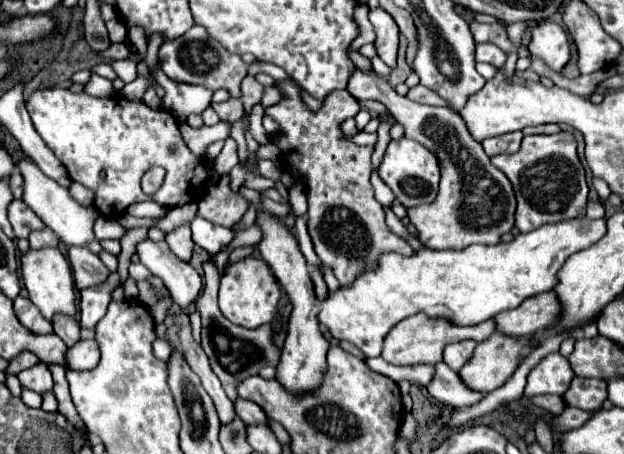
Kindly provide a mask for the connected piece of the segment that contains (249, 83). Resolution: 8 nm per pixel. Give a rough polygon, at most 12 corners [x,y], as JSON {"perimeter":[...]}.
{"perimeter":[[247,75],[243,79],[241,101],[251,113],[261,105],[263,85]]}

